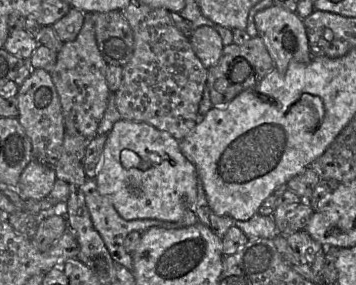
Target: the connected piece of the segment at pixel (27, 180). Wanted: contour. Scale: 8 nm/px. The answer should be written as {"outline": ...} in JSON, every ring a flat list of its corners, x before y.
{"outline":[[32,159,20,176,17,191,23,200,42,200,49,196,56,180,54,167]]}

